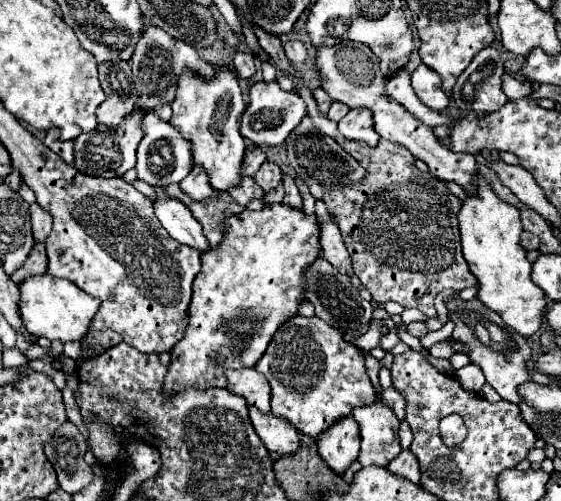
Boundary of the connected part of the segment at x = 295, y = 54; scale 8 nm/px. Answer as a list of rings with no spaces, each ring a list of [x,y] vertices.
[[[288,41],[284,43],[284,51],[290,63],[304,63],[306,59],[306,47],[300,41]]]

